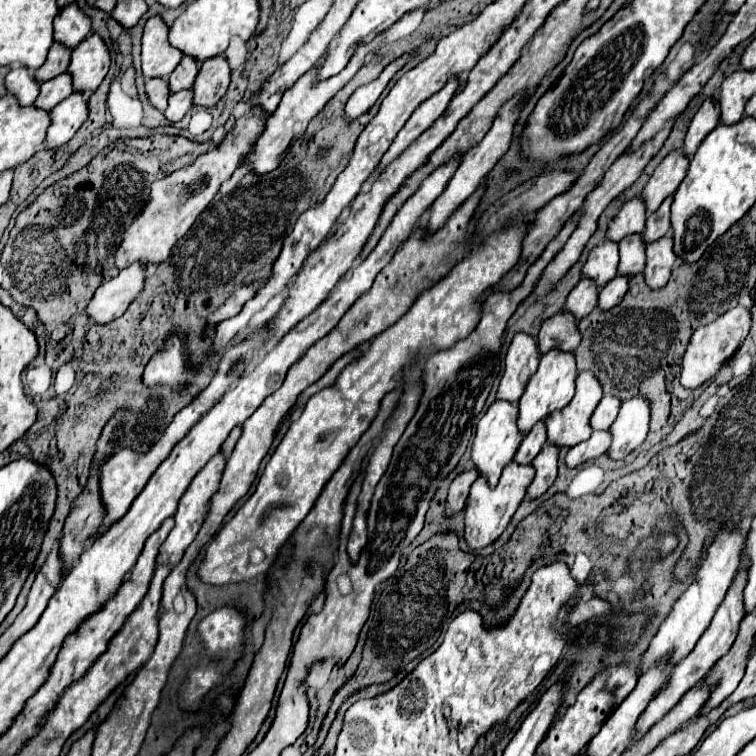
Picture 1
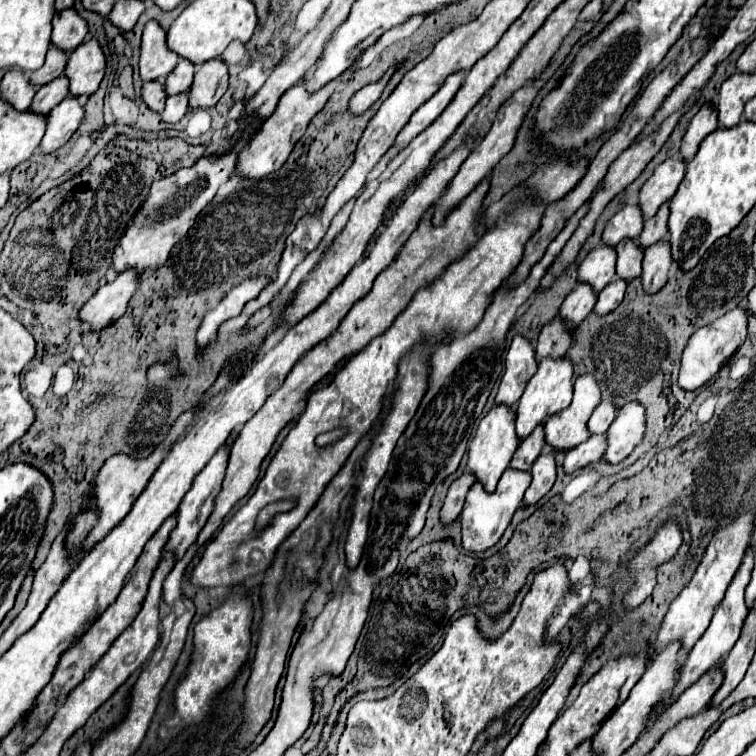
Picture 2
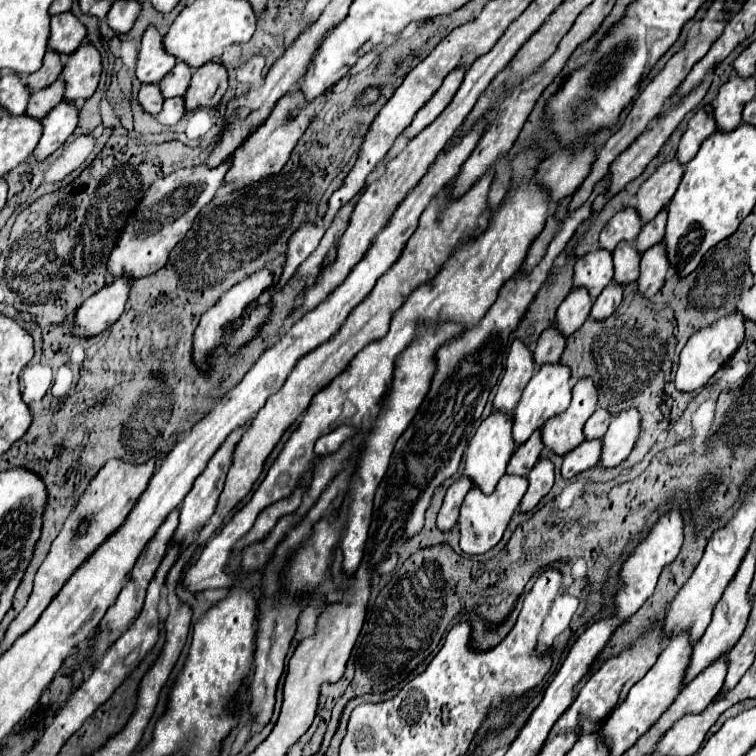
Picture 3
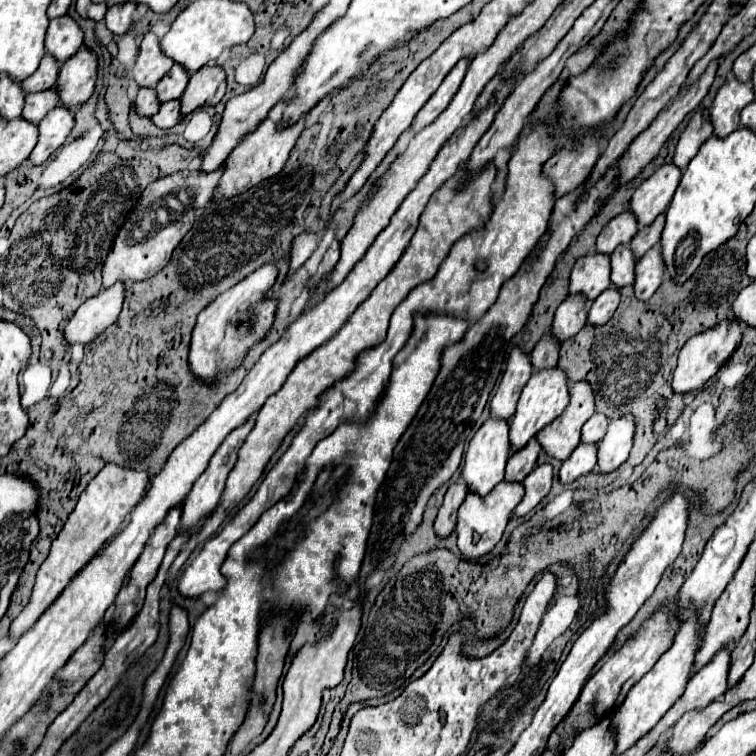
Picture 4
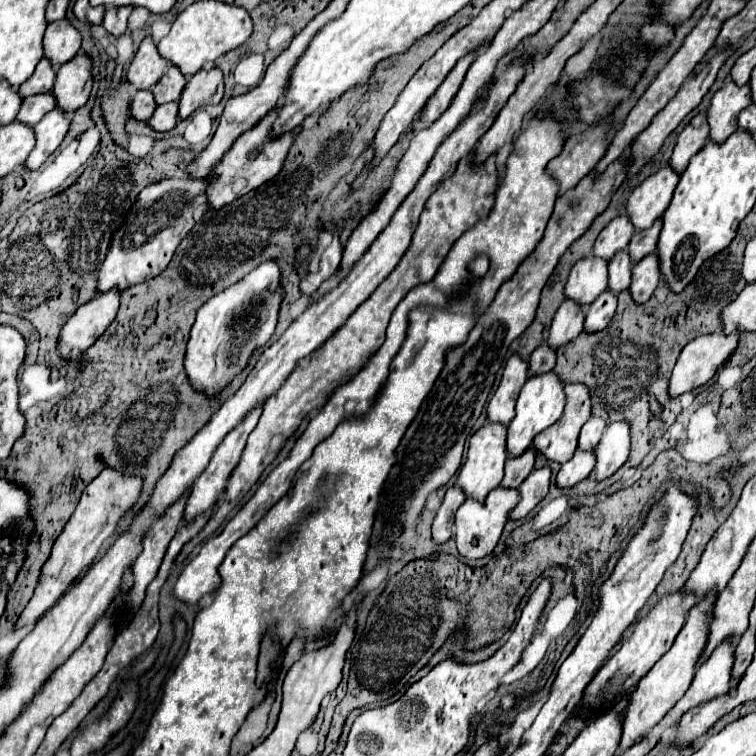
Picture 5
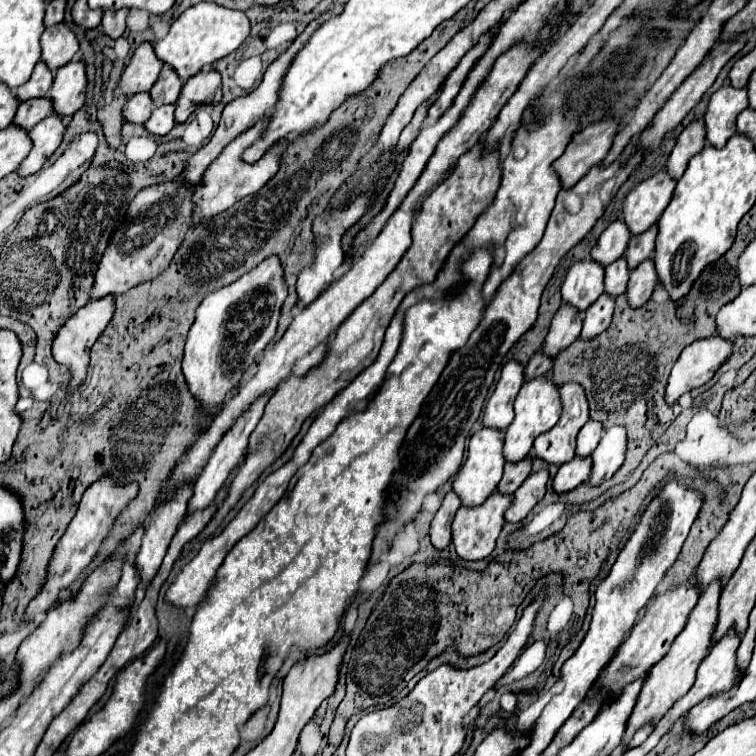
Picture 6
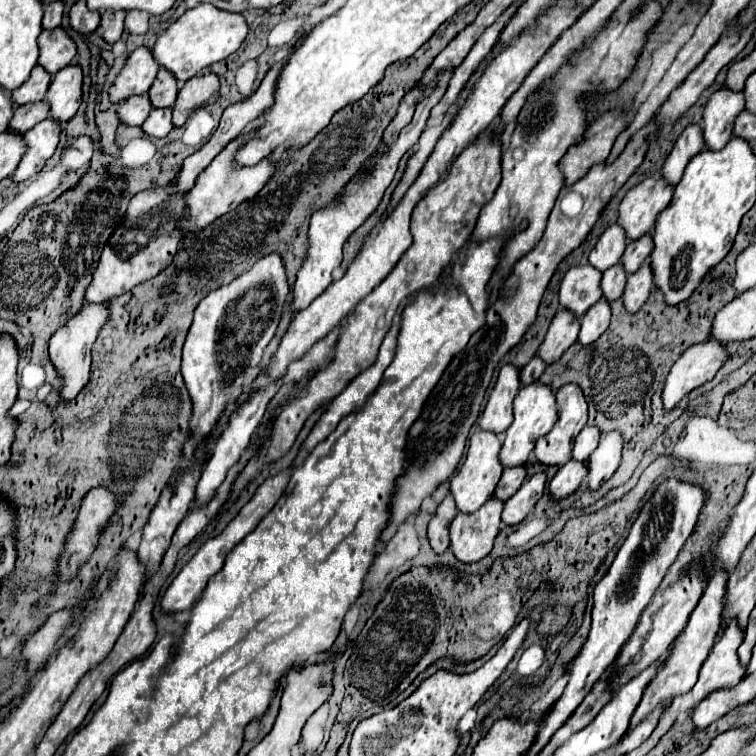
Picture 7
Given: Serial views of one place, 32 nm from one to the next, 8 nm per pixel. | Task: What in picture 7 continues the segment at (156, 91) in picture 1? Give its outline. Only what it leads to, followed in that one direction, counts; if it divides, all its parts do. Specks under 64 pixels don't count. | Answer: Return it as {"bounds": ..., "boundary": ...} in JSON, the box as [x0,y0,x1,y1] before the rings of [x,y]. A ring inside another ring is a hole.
{"bounds":[118,94,152,126],"boundary":[[[146,94],[132,96],[118,106],[118,120],[120,124],[126,124],[126,126],[140,126],[148,118],[150,110],[152,110],[152,104]]]}

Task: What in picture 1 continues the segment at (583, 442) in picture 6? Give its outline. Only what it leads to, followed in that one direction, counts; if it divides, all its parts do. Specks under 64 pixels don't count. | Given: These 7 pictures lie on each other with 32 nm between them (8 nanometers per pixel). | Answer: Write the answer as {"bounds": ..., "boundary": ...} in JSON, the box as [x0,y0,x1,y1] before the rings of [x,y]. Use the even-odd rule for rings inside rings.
{"bounds":[590,396,620,430],"boundary":[[[604,396],[590,418],[592,430],[608,430],[616,420],[618,410],[620,410],[620,400],[616,400],[616,396]]]}

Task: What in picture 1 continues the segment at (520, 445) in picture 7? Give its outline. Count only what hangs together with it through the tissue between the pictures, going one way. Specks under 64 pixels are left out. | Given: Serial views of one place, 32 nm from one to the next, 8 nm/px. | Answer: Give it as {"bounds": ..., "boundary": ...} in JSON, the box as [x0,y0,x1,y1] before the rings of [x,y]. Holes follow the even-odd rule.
{"bounds":[518,350,576,434],"boundary":[[[552,350],[548,354],[544,354],[540,358],[540,366],[536,370],[536,374],[530,378],[520,402],[518,402],[518,430],[522,434],[528,434],[532,430],[532,426],[538,422],[538,420],[544,420],[548,418],[552,412],[556,410],[562,410],[564,406],[570,404],[570,400],[574,398],[574,390],[576,390],[576,360],[570,352],[558,352],[558,350]]]}

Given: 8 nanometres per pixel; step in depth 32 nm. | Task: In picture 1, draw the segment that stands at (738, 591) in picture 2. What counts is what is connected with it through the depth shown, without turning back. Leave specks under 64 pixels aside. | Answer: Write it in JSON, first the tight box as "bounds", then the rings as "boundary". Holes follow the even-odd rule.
{"bounds":[636,560,748,738],"boundary":[[[744,560],[744,564],[740,566],[740,570],[738,570],[736,578],[732,580],[732,584],[730,584],[730,588],[728,588],[724,602],[718,606],[718,610],[716,610],[716,614],[714,614],[708,630],[706,630],[706,632],[702,634],[702,638],[696,642],[694,650],[672,668],[672,676],[670,676],[668,686],[664,686],[664,692],[660,692],[660,694],[648,704],[646,712],[640,716],[638,736],[636,736],[636,738],[644,736],[644,734],[652,728],[652,724],[656,724],[656,722],[664,716],[664,712],[668,712],[670,708],[674,708],[674,706],[678,704],[680,696],[684,696],[684,692],[688,692],[688,688],[692,688],[696,682],[700,682],[700,680],[710,672],[712,664],[716,664],[716,660],[720,660],[720,656],[724,656],[724,654],[728,652],[728,648],[732,648],[732,644],[734,644],[734,640],[736,640],[736,632],[738,632],[738,628],[740,628],[740,620],[746,616],[746,612],[744,612],[744,600],[742,600],[742,590],[744,590],[744,580],[746,580],[744,568],[748,568],[748,560]]]}

